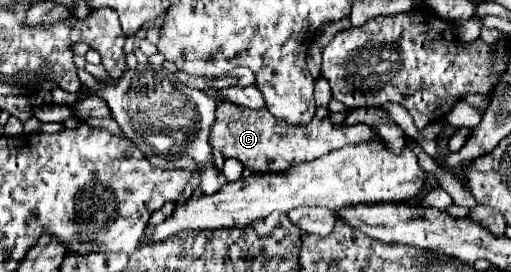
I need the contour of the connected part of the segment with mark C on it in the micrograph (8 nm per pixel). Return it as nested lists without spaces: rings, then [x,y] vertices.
[[[223,100],[217,106],[217,120],[211,128],[209,142],[213,148],[219,148],[225,158],[237,158],[245,168],[253,168],[259,172],[281,172],[281,170],[287,170],[289,166],[315,160],[345,144],[369,142],[373,138],[375,138],[375,132],[367,124],[343,126],[343,124],[333,124],[329,118],[323,118],[323,120],[313,118],[305,126],[291,126],[283,120],[273,118],[267,108],[249,110]]]

